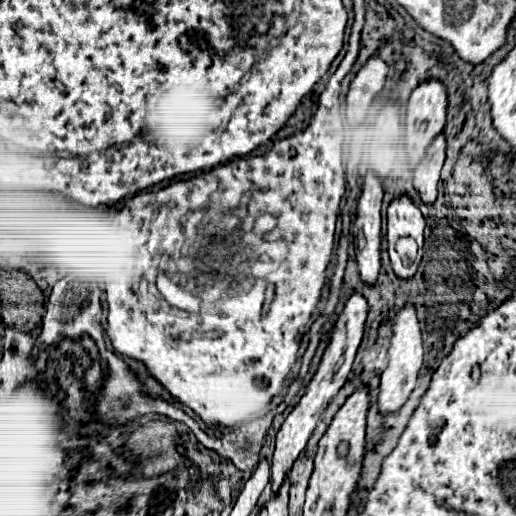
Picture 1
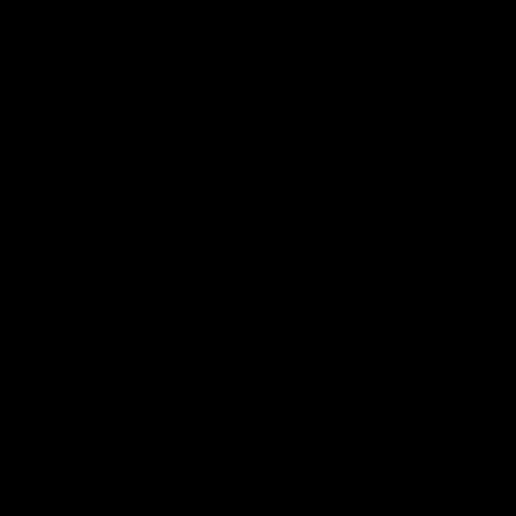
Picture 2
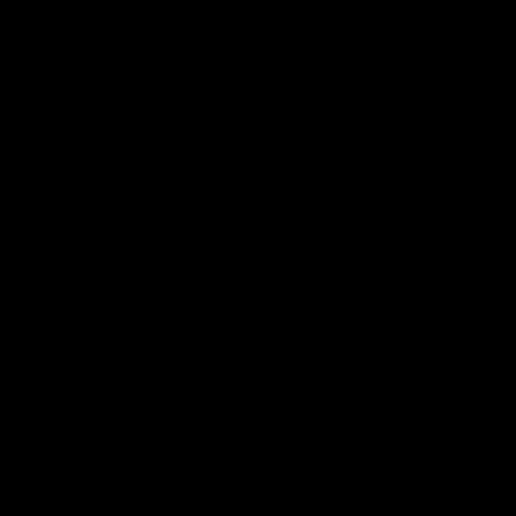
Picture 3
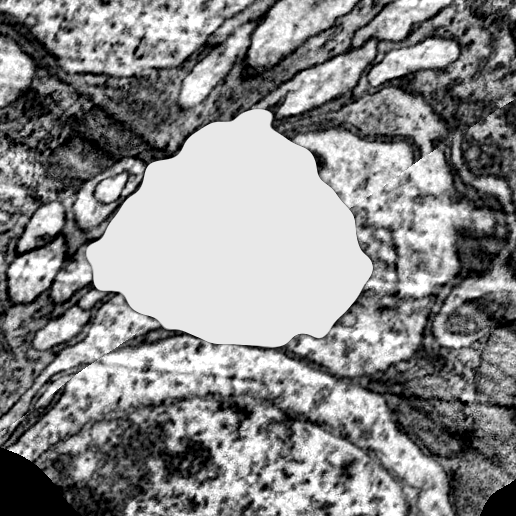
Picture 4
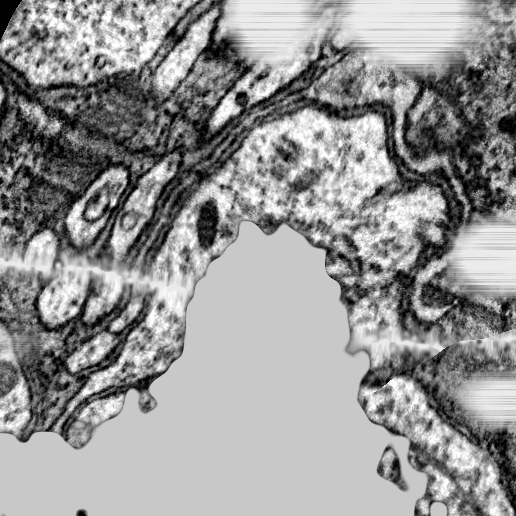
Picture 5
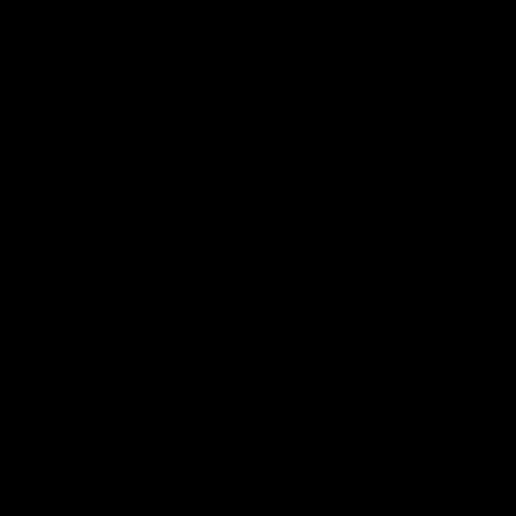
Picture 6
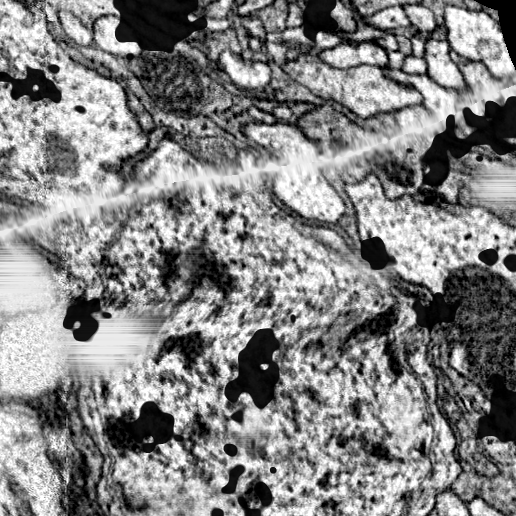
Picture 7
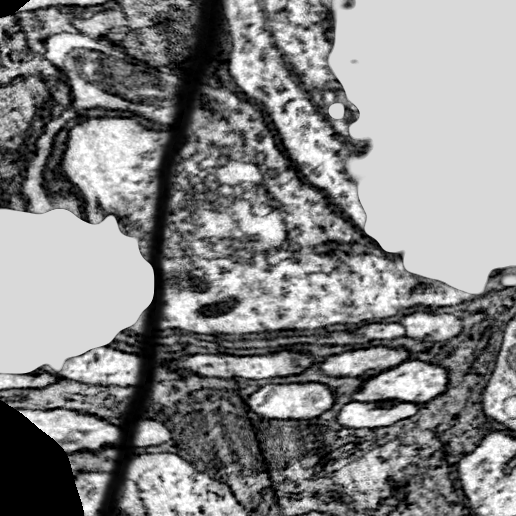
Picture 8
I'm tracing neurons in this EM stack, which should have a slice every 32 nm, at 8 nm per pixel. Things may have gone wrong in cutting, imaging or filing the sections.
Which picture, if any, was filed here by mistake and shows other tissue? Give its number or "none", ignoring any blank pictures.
7

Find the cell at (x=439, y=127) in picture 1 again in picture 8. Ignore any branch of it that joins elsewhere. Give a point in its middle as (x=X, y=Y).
(x=411, y=382)

